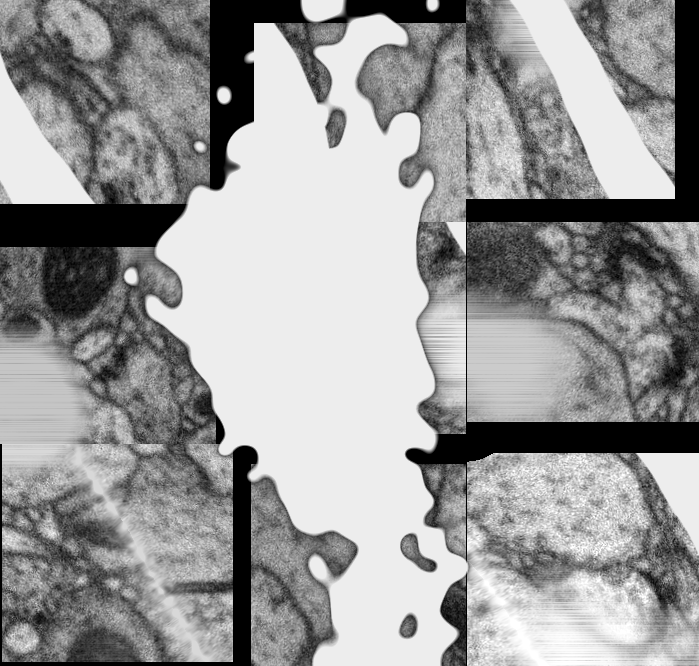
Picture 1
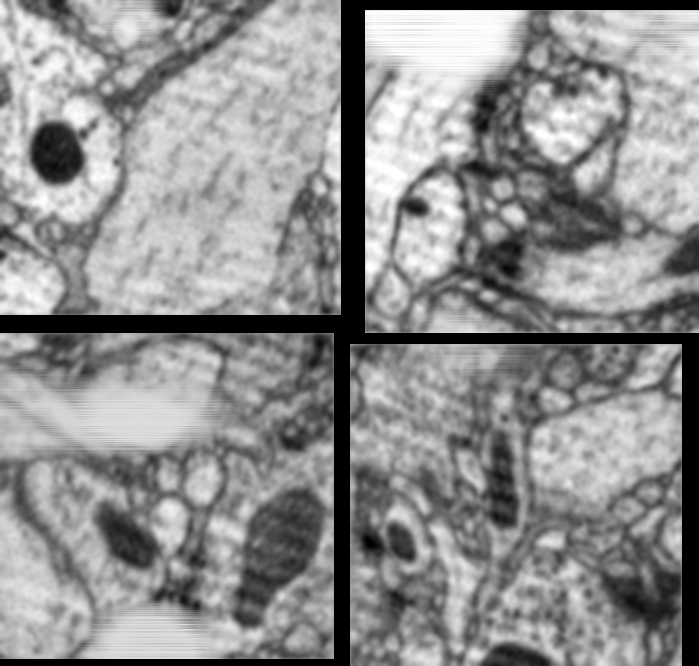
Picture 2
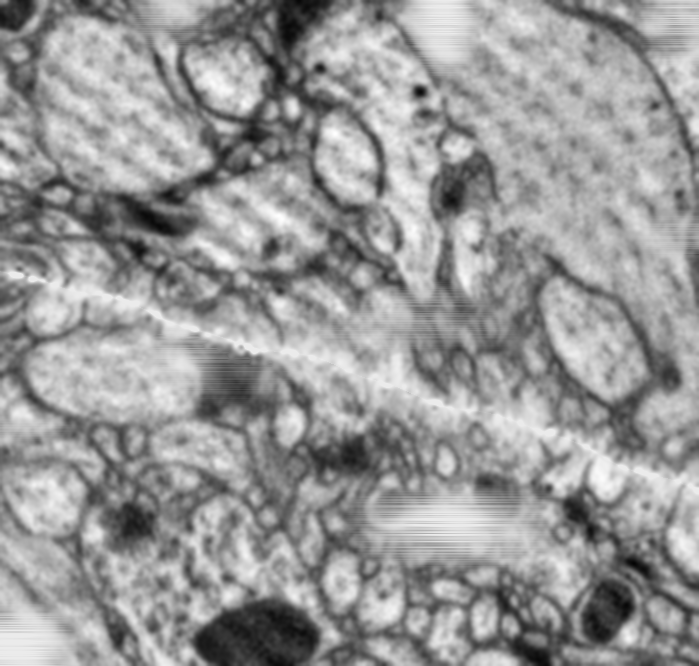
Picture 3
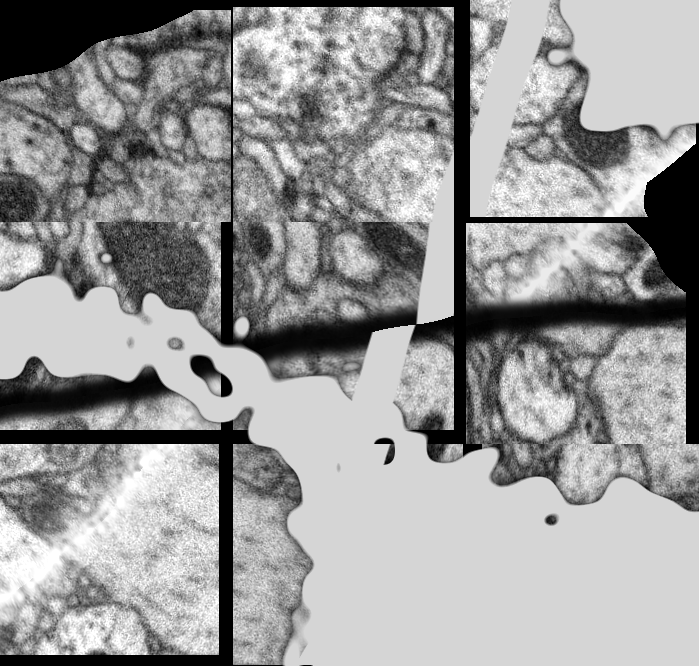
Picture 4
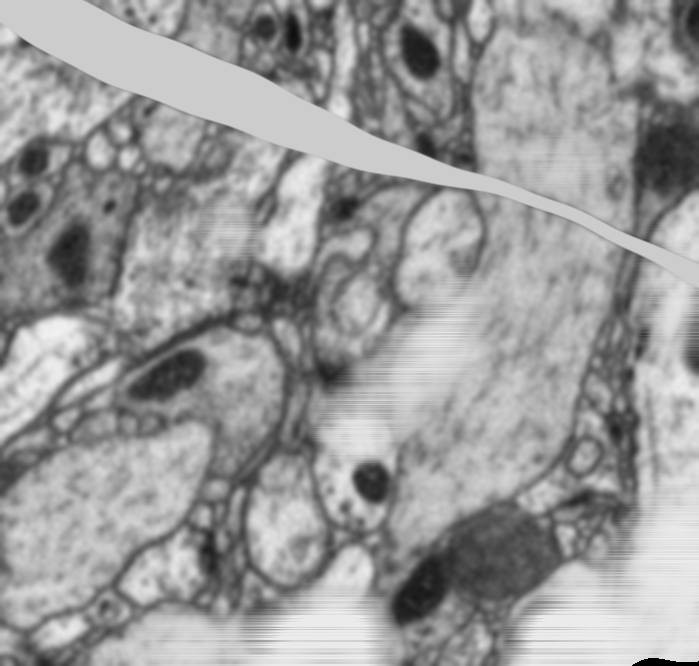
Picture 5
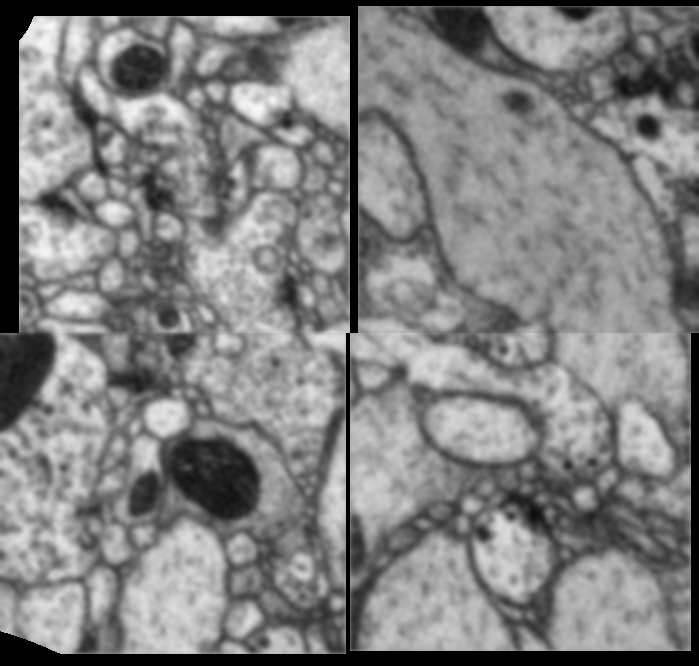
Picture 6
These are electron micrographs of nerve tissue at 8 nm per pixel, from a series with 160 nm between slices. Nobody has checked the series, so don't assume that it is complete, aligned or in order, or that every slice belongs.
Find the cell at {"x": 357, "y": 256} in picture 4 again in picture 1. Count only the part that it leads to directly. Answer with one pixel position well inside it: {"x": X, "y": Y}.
{"x": 94, "y": 342}

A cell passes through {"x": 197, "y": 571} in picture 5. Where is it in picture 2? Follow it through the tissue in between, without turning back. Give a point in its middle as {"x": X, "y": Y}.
{"x": 561, "y": 118}

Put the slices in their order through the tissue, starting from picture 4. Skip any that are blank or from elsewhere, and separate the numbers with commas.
4, 2, 3, 6, 1, 5

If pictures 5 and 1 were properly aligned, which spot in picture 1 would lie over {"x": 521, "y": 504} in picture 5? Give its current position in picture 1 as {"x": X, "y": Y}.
{"x": 547, "y": 312}

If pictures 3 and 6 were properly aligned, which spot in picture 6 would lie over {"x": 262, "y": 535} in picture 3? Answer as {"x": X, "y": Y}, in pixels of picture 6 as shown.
{"x": 102, "y": 393}

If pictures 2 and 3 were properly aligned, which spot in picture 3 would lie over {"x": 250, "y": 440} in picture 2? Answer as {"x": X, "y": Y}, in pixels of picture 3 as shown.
{"x": 526, "y": 407}

